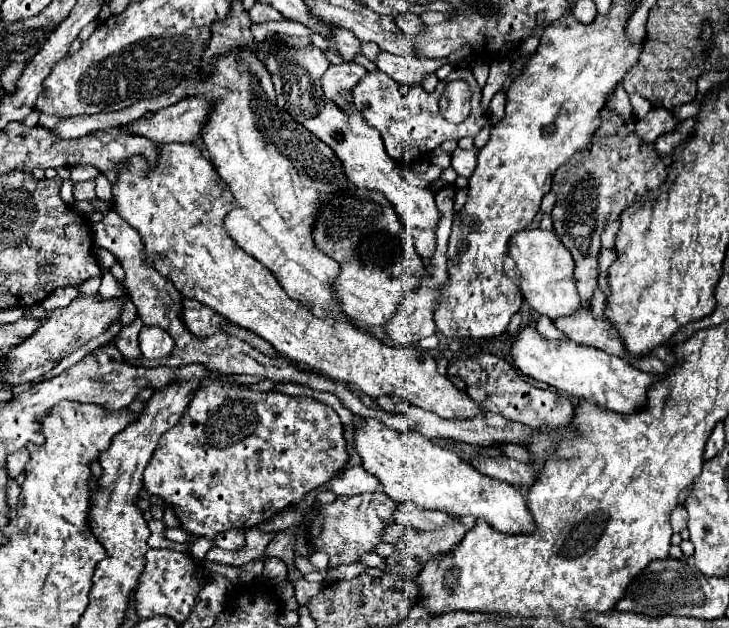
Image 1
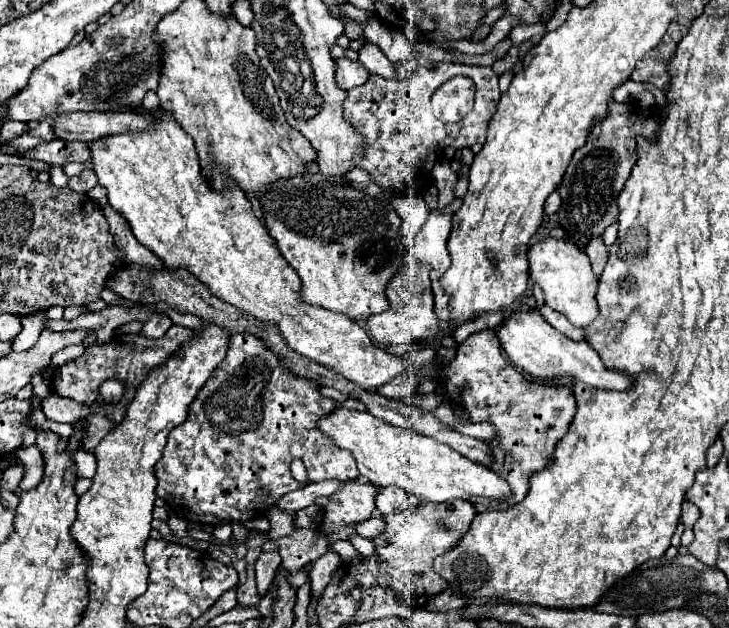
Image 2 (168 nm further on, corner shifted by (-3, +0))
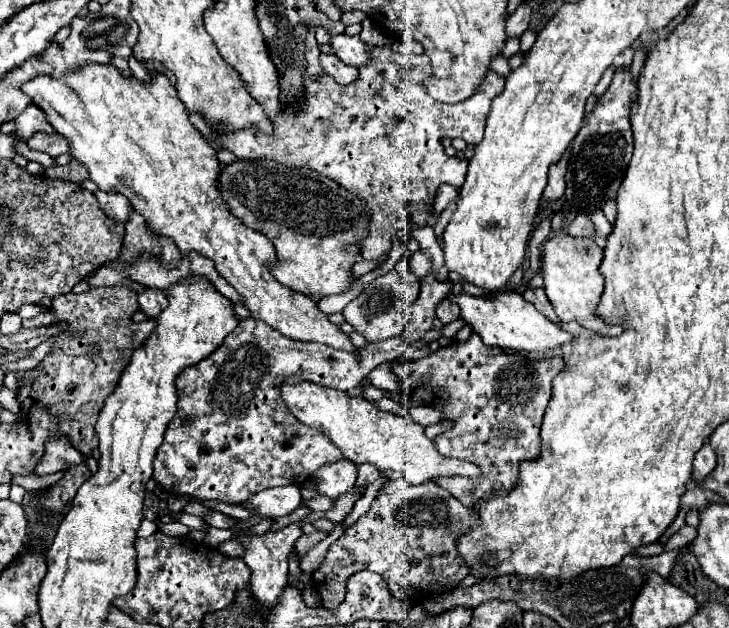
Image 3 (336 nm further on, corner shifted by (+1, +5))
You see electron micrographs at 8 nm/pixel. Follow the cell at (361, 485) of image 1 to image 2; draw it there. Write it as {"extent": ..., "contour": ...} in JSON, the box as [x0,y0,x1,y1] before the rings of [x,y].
{"extent":[278,481,344,513],"contour":[[[320,481],[320,483],[308,483],[306,487],[298,489],[298,491],[292,491],[288,493],[286,497],[282,497],[278,501],[278,507],[280,509],[286,509],[290,513],[296,513],[300,509],[306,509],[310,507],[318,497],[326,495],[330,497],[332,493],[336,493],[336,489],[342,489],[344,481]]]}

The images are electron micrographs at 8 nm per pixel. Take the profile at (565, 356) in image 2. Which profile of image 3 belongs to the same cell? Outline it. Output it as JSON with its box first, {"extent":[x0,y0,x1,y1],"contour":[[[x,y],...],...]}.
{"extent":[448,292,572,354],"contour":[[[466,292],[448,294],[448,300],[460,306],[462,320],[484,340],[486,346],[498,346],[502,350],[514,352],[536,352],[548,354],[554,348],[570,342],[572,336],[560,326],[542,316],[530,302],[526,302],[518,292],[498,292],[494,296],[470,296]]]}

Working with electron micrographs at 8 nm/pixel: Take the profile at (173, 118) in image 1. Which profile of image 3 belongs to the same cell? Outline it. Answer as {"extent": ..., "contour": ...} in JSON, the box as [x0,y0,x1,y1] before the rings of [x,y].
{"extent":[14,104,54,142],"contour":[[[34,104],[28,106],[28,108],[14,120],[14,124],[16,124],[16,136],[18,136],[20,140],[24,140],[24,142],[26,142],[30,136],[34,136],[36,132],[46,132],[46,134],[52,134],[52,132],[54,132],[54,128],[48,124],[44,112],[42,112],[40,108],[36,108]]]}

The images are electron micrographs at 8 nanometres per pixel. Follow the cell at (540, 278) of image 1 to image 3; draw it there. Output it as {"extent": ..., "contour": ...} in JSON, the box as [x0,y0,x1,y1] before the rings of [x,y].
{"extent":[542,232,624,336],"contour":[[[558,232],[544,242],[542,254],[544,254],[544,290],[554,306],[554,312],[562,322],[576,320],[580,326],[600,336],[618,336],[620,332],[624,332],[624,326],[606,324],[596,314],[596,306],[604,292],[604,276],[598,270],[604,256],[602,244],[596,244],[594,238],[574,238],[570,234]]]}

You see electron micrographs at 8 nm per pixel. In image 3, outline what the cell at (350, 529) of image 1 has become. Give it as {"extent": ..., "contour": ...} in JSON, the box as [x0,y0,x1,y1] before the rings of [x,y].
{"extent":[312,460,356,500],"contour":[[[338,460],[336,464],[324,464],[320,472],[312,478],[316,482],[319,494],[336,500],[342,494],[350,492],[356,484],[356,466],[350,460]]]}

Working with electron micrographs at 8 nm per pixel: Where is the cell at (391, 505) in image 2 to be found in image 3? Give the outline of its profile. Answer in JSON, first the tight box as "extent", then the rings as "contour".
{"extent":[356,464,380,488],"contour":[[[360,464],[360,466],[358,466],[356,484],[360,484],[360,486],[366,488],[366,486],[372,484],[376,478],[380,478],[380,472],[378,472],[376,466],[372,466],[372,464]]]}

